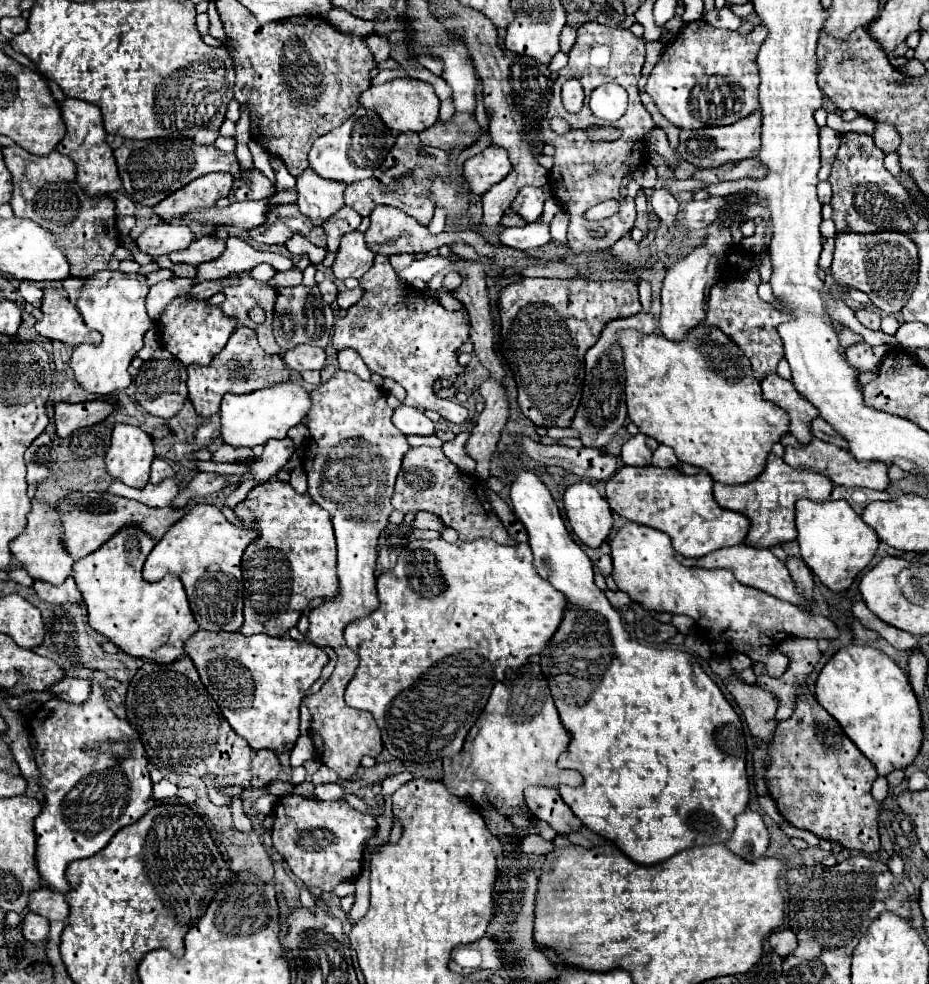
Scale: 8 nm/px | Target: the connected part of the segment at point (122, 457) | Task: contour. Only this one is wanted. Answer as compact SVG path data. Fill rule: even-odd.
M117 424L113 428L105 458L105 468L111 478L133 488L145 488L153 458L153 442L141 428L127 424Z

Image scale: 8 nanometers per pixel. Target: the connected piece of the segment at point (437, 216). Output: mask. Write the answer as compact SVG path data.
M436 208L434 212L433 219L431 221L431 224L427 226L427 229L432 234L439 234L445 230L445 220L446 220L446 213L443 208Z

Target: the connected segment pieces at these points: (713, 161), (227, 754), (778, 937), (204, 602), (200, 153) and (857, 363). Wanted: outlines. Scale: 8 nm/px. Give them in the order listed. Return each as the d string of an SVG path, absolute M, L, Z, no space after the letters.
M755 112L731 126L713 126L701 130L681 130L677 154L697 168L717 168L725 162L737 162L745 158L755 158L761 150L761 114Z
M189 656L167 666L145 662L129 684L125 706L127 718L139 732L151 764L167 772L199 778L213 774L215 786L221 788L263 788L279 774L277 754L271 750L249 750L249 744L231 730L225 718L219 718L217 704L203 688Z
M791 930L773 932L767 942L769 942L769 946L771 946L781 958L785 958L785 954L791 954L791 952L797 948L797 936L795 936Z
M195 504L165 536L155 544L143 566L143 578L161 580L165 574L177 574L187 590L191 612L201 630L237 632L243 624L243 576L241 556L257 538L257 532L243 530L225 520L221 510L209 504Z
M155 138L155 140L125 140L121 148L115 150L115 160L123 190L143 206L155 206L175 190L183 188L187 182L211 174L211 172L229 172L233 178L239 178L239 162L235 154L225 154L211 146L197 146L193 138Z
M861 342L861 344L847 348L845 356L847 356L847 362L851 366L855 366L857 372L873 372L873 374L879 372L881 362L875 358L875 354L867 342Z

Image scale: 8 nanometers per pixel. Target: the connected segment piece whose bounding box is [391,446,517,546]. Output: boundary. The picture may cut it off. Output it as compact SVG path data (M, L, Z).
M409 448L403 456L403 466L397 476L395 484L395 496L393 496L393 506L403 512L417 512L425 510L441 518L441 522L453 530L457 530L459 538L463 542L471 542L477 538L493 538L499 544L511 544L515 546L517 542L507 534L505 526L493 512L487 494L483 490L483 480L477 476L467 476L463 470L459 470L445 454L441 448Z

